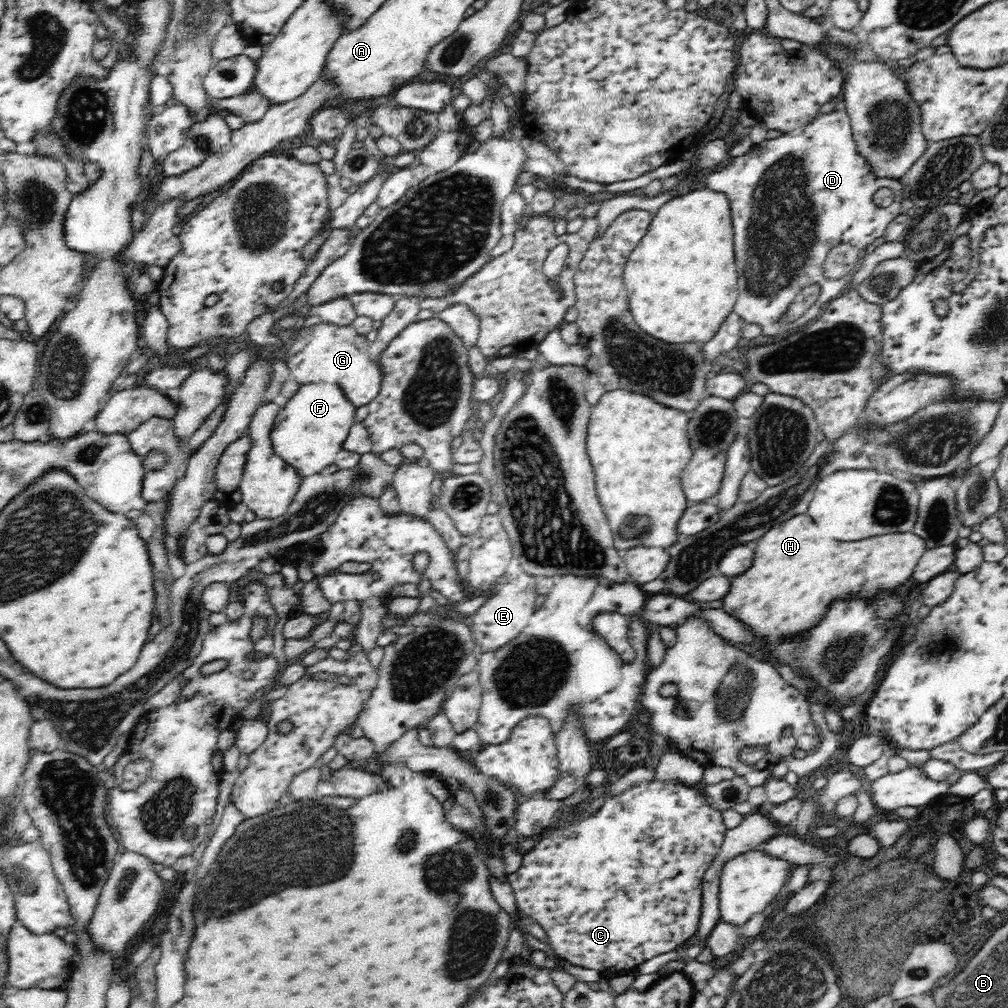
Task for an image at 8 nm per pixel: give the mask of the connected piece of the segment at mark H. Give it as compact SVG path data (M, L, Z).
M798 514L774 526L756 542L754 564L742 576L730 578L732 591L723 599L721 608L752 625L754 633L766 638L766 641L773 641L782 635L798 633L798 630L804 630L806 626L818 622L828 602L834 598L862 592L863 598L870 600L880 590L896 590L902 594L902 586L912 578L920 558L927 550L925 539L913 531L878 534L858 542L842 542L822 522L814 522L814 518L808 514Z

